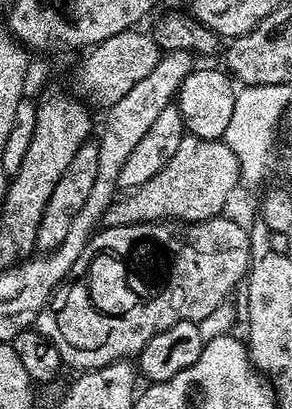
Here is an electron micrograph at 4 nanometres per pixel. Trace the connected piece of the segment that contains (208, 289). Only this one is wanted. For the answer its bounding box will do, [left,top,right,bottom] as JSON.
[34,217,250,373]

